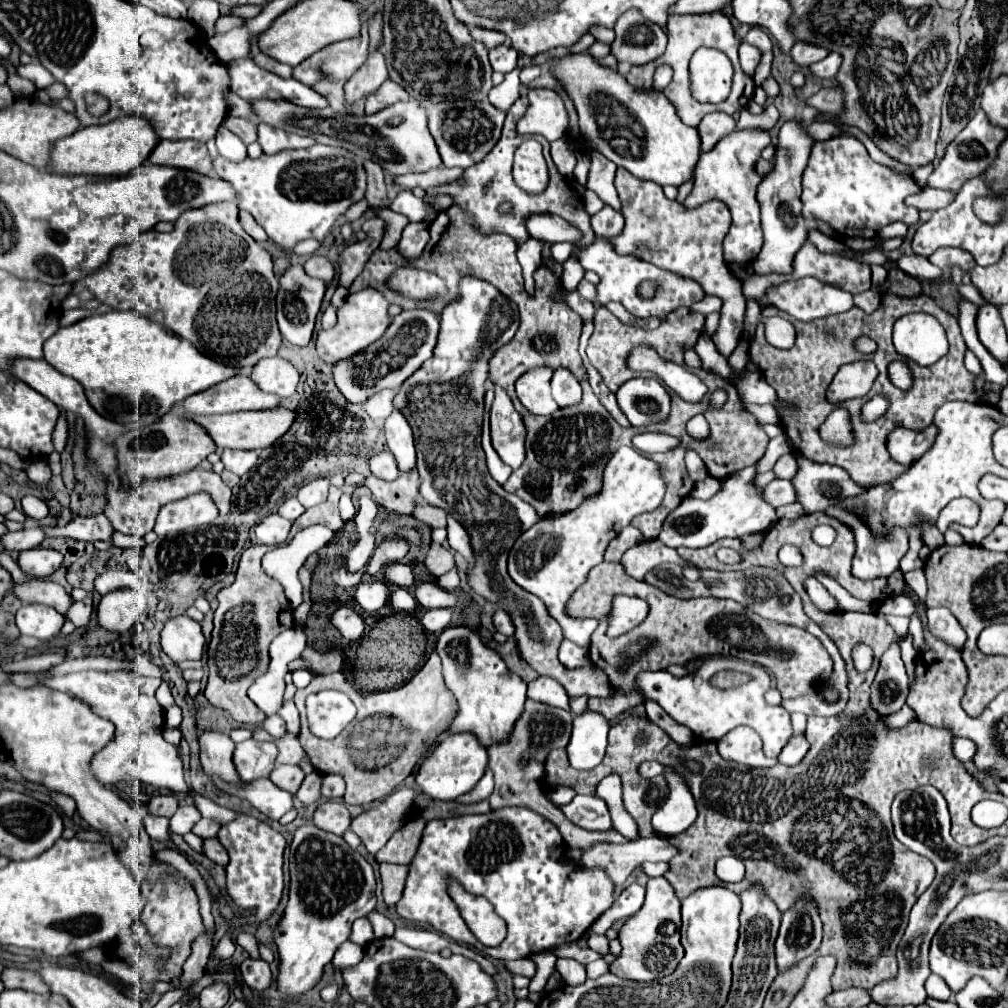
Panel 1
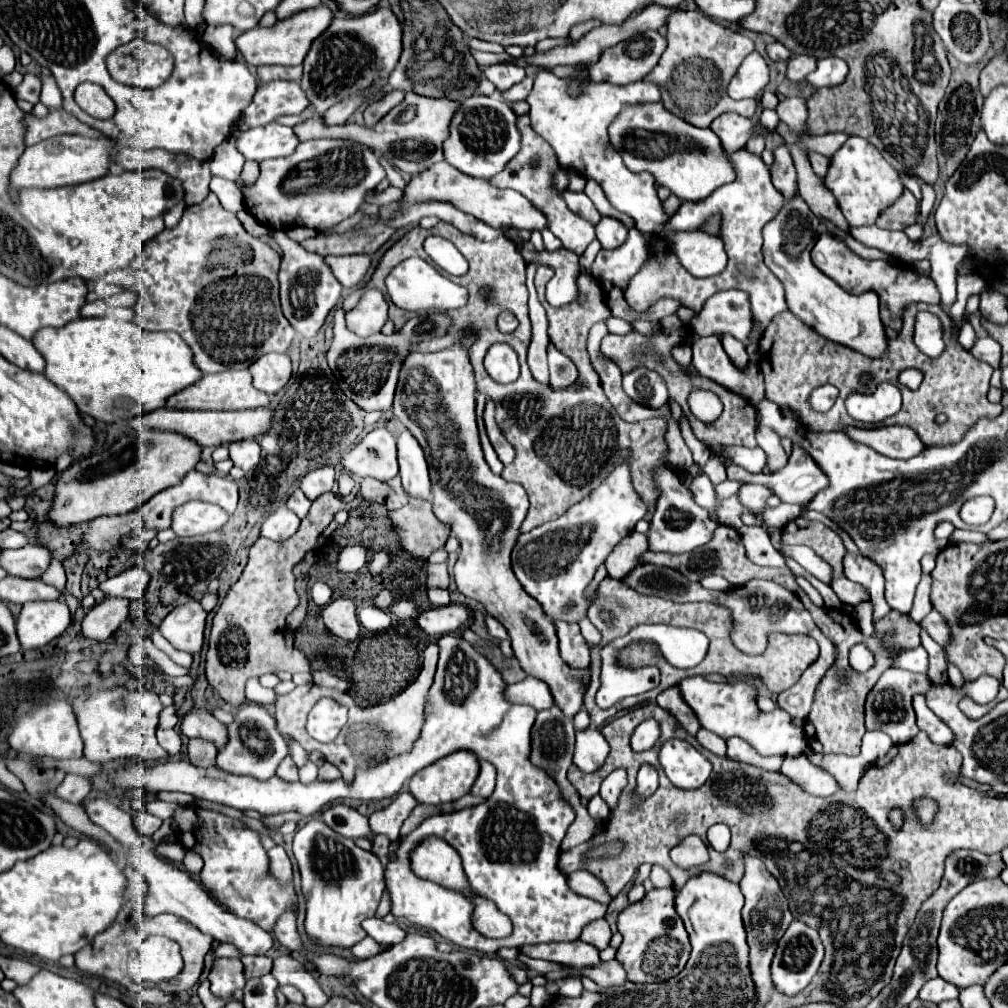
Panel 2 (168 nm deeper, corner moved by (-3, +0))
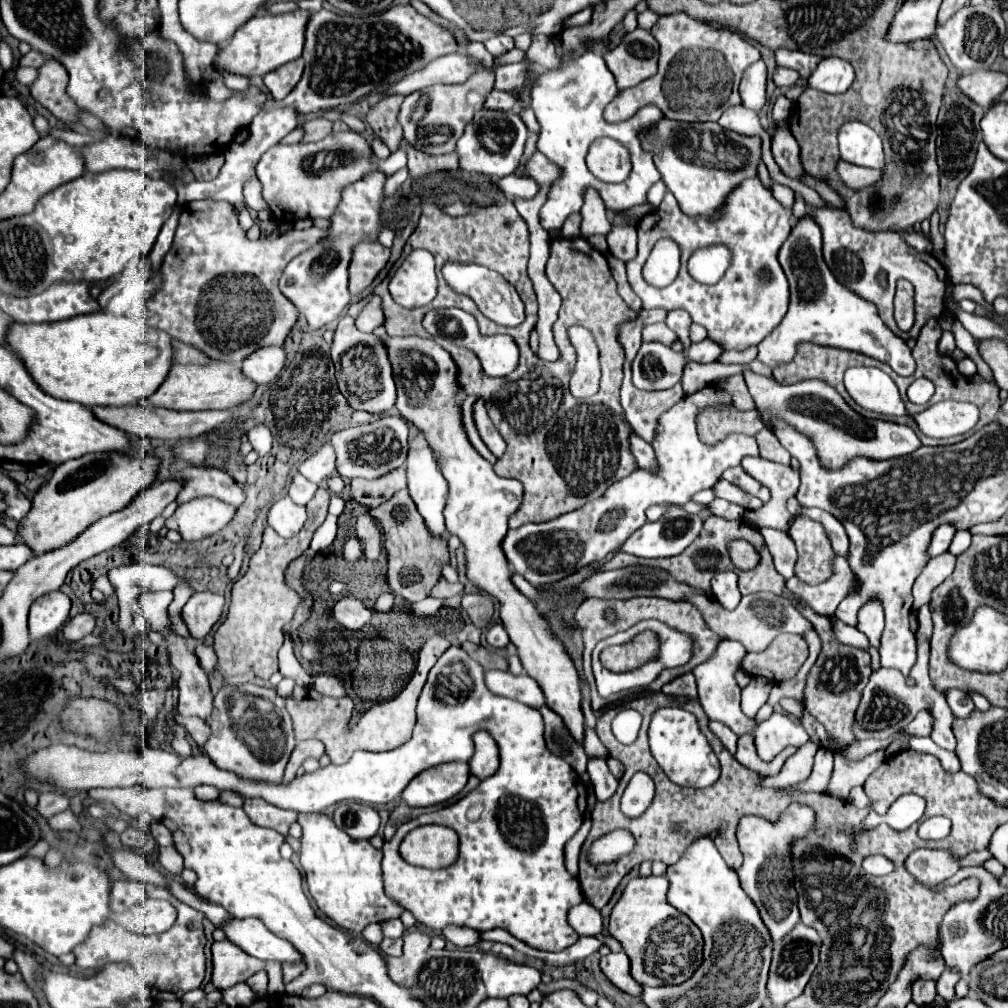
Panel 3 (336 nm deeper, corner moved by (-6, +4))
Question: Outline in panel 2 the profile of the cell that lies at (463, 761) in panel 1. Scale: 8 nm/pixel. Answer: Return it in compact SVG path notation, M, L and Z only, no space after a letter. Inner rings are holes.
M455 752L419 770L411 782L409 792L419 804L445 804L467 794L479 774L479 760L471 752Z

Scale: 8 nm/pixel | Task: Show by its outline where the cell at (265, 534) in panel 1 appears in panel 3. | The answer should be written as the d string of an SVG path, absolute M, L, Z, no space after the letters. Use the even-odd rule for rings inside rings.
M288 496L278 500L268 512L268 526L272 526L282 538L296 536L306 524L304 506L294 504Z

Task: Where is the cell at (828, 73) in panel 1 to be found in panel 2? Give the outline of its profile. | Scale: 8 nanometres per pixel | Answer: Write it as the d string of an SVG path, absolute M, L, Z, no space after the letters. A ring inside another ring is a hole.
M823 58L817 62L817 70L807 76L813 88L833 88L845 82L849 68L841 58Z

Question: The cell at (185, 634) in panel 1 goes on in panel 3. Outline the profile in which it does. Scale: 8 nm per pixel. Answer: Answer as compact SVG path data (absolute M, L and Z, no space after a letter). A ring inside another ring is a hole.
M196 592L190 596L182 610L182 618L188 626L188 632L196 640L204 640L214 622L218 620L224 606L224 596L212 592Z

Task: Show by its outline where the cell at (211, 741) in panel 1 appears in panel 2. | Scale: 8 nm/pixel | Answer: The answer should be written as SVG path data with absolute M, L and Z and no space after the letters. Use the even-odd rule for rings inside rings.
M193 708L193 710L189 710L183 716L183 720L181 720L181 734L213 740L217 748L225 746L225 742L227 742L225 724L215 720L211 716L211 712L207 712L203 708Z

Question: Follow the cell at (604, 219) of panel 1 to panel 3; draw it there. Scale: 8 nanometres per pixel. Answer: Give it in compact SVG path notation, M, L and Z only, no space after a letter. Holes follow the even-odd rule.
M612 224L612 230L606 236L608 250L612 256L620 258L622 262L628 262L636 256L636 228L634 226L616 226Z

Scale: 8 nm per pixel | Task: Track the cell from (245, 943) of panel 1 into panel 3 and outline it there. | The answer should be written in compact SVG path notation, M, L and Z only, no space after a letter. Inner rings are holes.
M260 970L260 972L252 974L252 976L246 980L246 984L248 984L254 992L266 992L266 984L268 984L268 974L266 974L266 970Z

